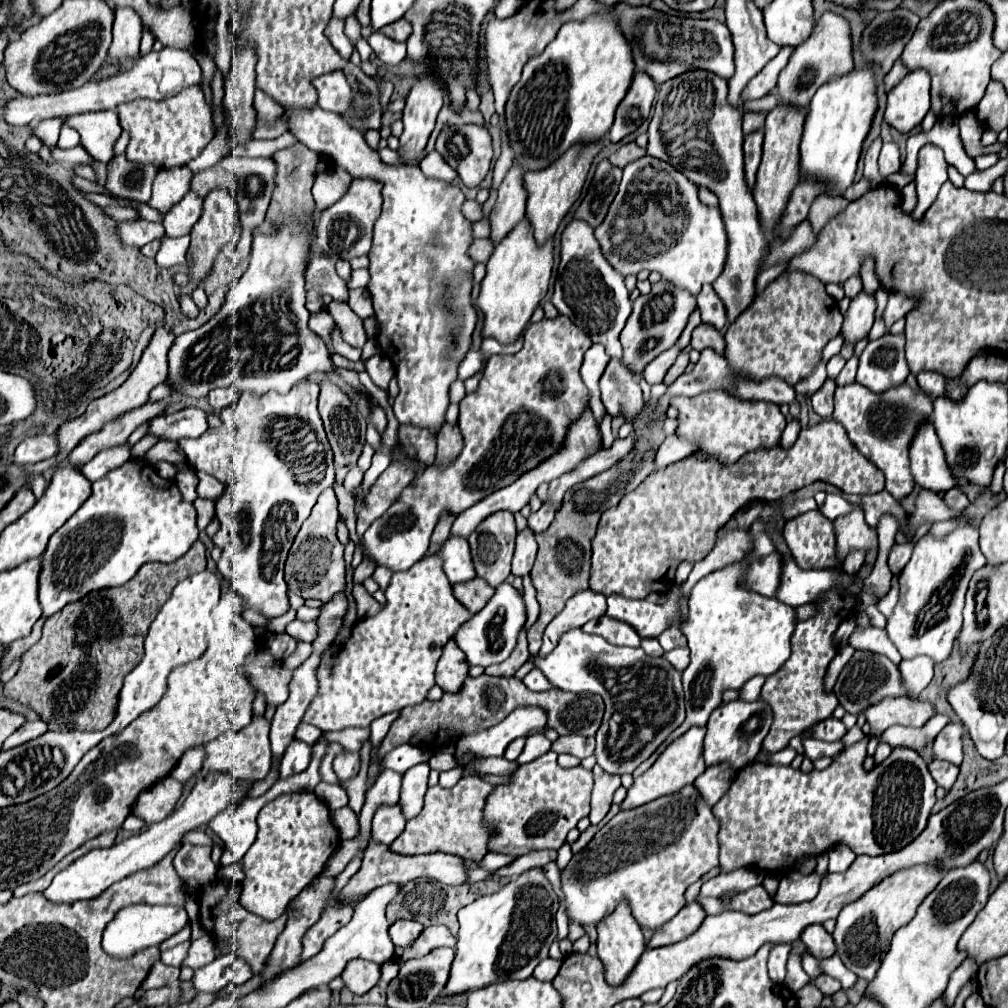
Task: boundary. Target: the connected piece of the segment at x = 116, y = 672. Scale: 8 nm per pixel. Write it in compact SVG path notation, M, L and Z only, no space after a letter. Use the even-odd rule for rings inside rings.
M197 540L189 548L187 556L181 556L179 560L175 560L175 564L145 564L125 586L97 590L77 600L75 604L67 604L63 610L45 620L41 640L21 656L17 674L3 686L5 698L35 710L49 726L49 730L55 730L55 724L65 726L67 730L107 728L113 720L113 710L117 704L115 700L123 684L123 676L127 676L127 672L131 672L131 668L135 668L135 664L139 664L139 660L143 658L143 640L147 638L151 620L155 620L159 608L167 602L167 596L171 596L175 584L179 584L179 580L185 580L187 576L205 570L205 566L205 546ZM53 668L61 668L61 676L49 676Z

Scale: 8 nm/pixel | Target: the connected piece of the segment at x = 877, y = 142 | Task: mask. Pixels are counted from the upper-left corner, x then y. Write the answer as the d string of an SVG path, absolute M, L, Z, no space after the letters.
M881 136L875 138L865 154L865 176L871 180L871 188L883 184L885 180L879 176L877 172L877 156L879 156L879 150L881 150Z

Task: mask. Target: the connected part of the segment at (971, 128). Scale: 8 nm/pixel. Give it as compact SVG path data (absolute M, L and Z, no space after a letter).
M973 112L965 113L959 118L960 138L967 155L976 158L990 153L997 153L1003 147L999 141L990 146L983 146L980 142L982 133L978 132L981 128Z

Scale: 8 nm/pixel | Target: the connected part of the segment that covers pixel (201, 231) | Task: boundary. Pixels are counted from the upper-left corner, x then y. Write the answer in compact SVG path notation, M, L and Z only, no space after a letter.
M215 188L215 190L211 190L211 192L207 194L205 206L203 206L203 216L199 218L199 222L197 222L195 228L191 230L190 236L189 254L191 254L191 262L193 262L193 264L191 264L191 278L193 278L193 282L181 288L181 292L185 292L185 294L191 294L191 292L199 286L199 282L201 282L201 280L205 278L205 274L209 272L209 268L211 268L211 264L213 264L217 252L219 252L225 244L229 244L229 242L233 242L233 240L239 240L239 236L241 236L239 208L237 208L233 196L231 196L225 188Z

